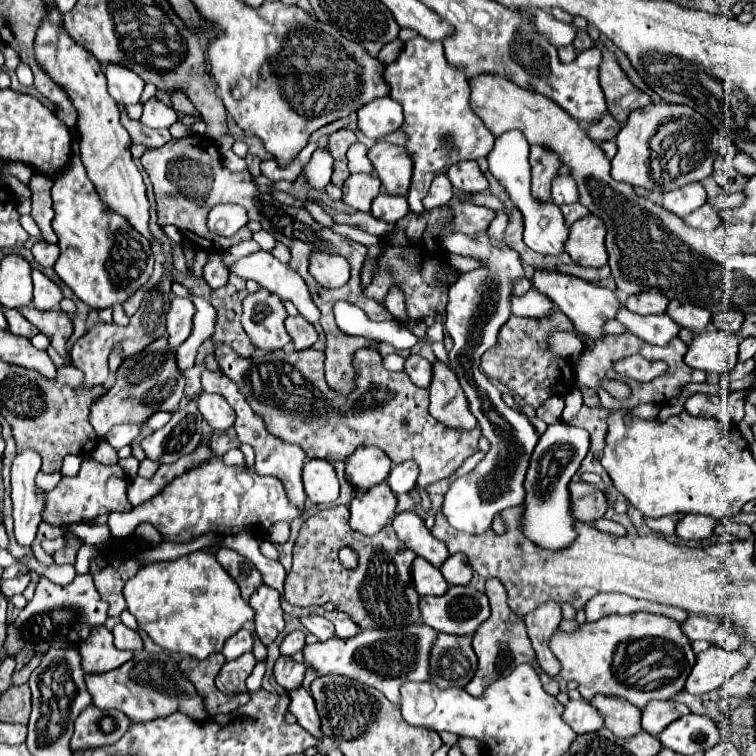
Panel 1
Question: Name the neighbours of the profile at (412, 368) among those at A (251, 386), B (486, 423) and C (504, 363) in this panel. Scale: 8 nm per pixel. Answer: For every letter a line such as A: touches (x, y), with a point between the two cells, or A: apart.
A: touches (413, 381)
B: apart
C: apart

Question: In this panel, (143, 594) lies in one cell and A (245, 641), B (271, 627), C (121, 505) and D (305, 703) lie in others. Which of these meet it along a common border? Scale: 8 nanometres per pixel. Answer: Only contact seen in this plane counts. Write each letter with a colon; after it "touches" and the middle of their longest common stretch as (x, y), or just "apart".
A: touches (231, 635)
B: touches (253, 611)
C: apart
D: apart

